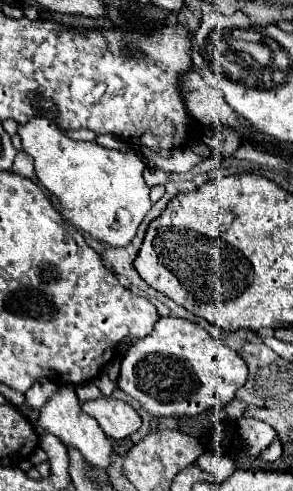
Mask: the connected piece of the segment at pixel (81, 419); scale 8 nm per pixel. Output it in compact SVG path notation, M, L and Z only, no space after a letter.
M58 385L58 391L42 405L40 409L40 421L36 423L36 431L42 433L52 433L56 435L64 445L72 445L76 447L86 461L90 461L94 467L98 469L108 469L110 467L110 455L112 455L112 447L110 441L106 439L106 435L102 433L102 429L98 427L96 419L86 415L80 409L80 401L76 397L74 385Z

